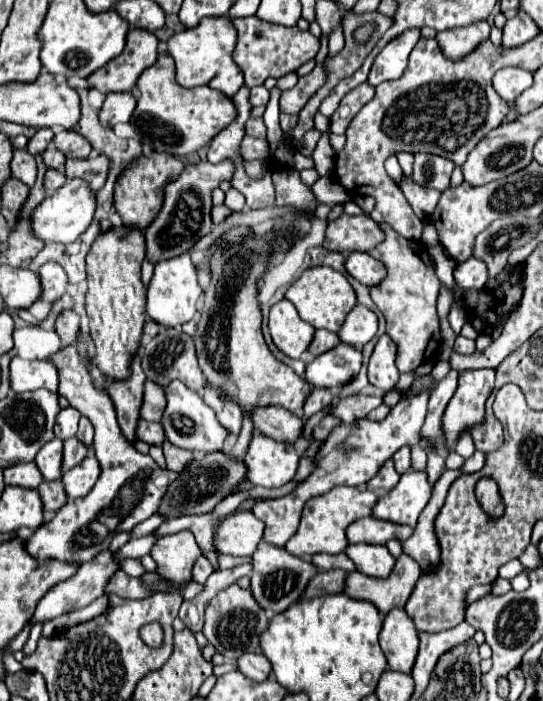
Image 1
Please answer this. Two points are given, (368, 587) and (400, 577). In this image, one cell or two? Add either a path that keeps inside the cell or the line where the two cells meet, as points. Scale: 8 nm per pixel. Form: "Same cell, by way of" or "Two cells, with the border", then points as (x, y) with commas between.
Same cell, by way of (384, 588)

